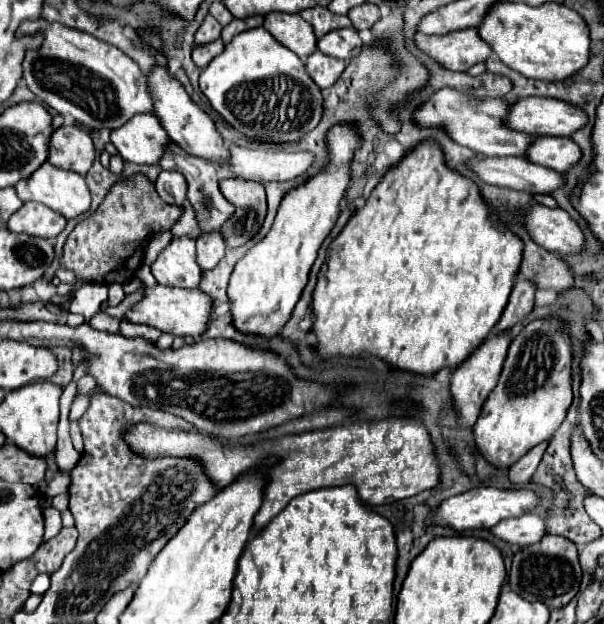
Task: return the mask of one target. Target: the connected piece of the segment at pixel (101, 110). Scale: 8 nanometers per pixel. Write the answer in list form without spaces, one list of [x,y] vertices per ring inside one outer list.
[[[42,18],[24,20],[16,32],[18,38],[42,34],[42,46],[38,50],[28,50],[24,56],[22,78],[28,90],[56,112],[72,116],[78,124],[92,130],[116,130],[136,114],[154,114],[154,98],[148,90],[146,74],[142,74],[138,64],[132,58],[126,58],[116,46],[86,32],[56,22],[50,24]]]

